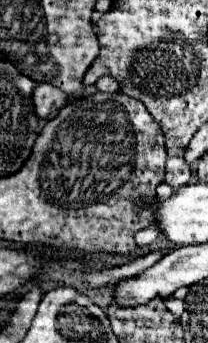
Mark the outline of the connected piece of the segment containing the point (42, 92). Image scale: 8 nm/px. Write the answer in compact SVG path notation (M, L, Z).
M40 83L36 87L36 93L32 95L32 99L34 99L34 107L36 107L38 117L46 119L48 115L52 115L54 111L58 111L66 105L68 95L50 83Z

